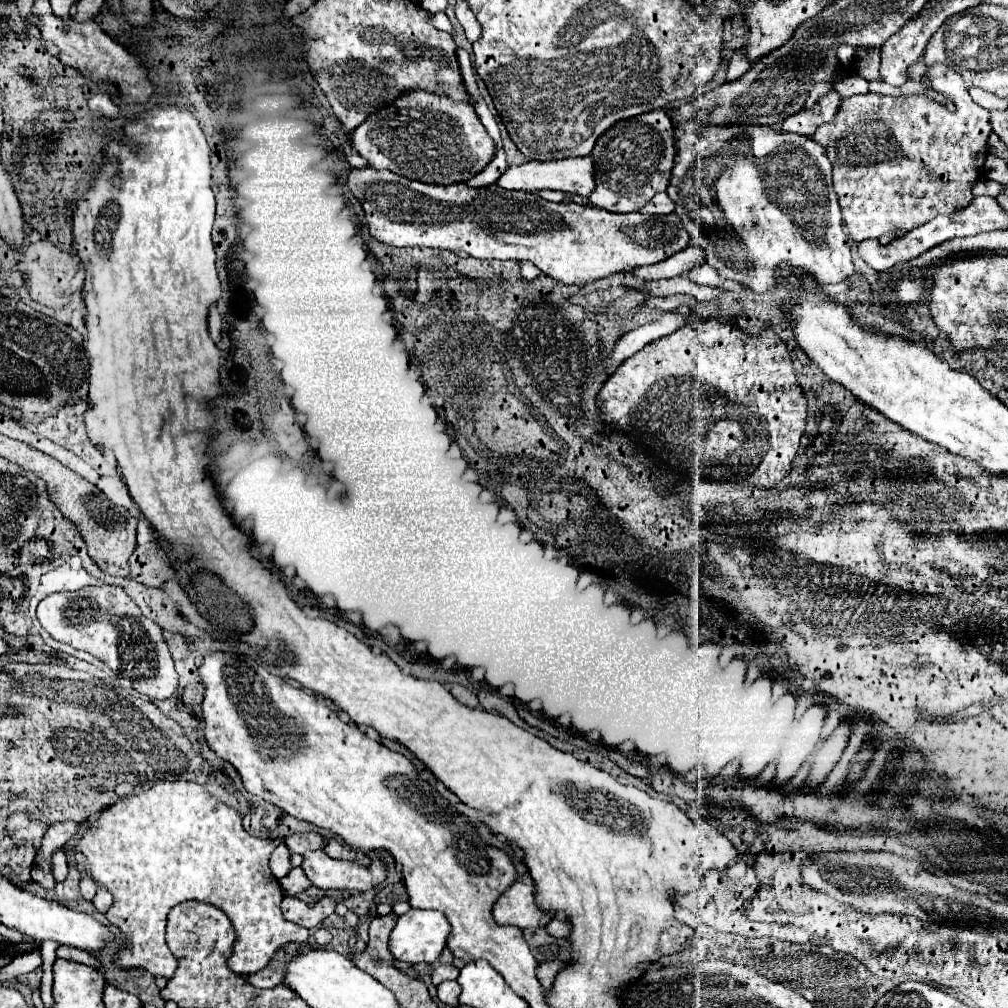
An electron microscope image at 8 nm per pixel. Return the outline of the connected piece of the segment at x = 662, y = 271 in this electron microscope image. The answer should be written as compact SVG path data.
M687 246L685 250L681 250L679 254L673 254L671 258L657 262L655 266L641 266L635 268L635 276L643 278L643 280L661 280L661 278L673 278L683 274L685 270L695 268L697 264L701 264L705 260L703 250L699 250L697 246Z

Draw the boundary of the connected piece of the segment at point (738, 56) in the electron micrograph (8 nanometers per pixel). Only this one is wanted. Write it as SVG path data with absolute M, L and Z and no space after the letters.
M741 48L741 50L735 50L735 52L733 52L733 58L731 58L731 62L729 62L727 80L735 80L735 78L739 78L741 74L745 74L745 72L749 70L749 66L751 66L751 64L749 64L749 60L747 60L743 48Z

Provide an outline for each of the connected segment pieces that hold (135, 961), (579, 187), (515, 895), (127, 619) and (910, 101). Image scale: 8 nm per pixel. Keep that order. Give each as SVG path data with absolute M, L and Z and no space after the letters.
M157 782L153 788L117 800L109 806L93 826L81 836L75 850L83 852L93 880L101 882L113 894L113 906L105 914L107 920L121 928L127 934L131 946L121 950L115 960L119 966L143 966L153 976L163 976L167 980L173 978L177 970L177 960L171 954L165 942L165 924L167 914L173 906L185 900L197 900L205 904L213 904L223 910L231 924L235 926L236 941L228 966L241 976L249 976L267 964L279 946L289 942L309 944L309 930L287 922L281 914L281 886L273 878L269 870L269 856L277 846L275 840L255 838L245 832L241 824L241 814L231 806L217 802L207 796L207 792L195 782Z
M591 156L509 166L509 168L499 176L497 184L499 184L501 188L507 188L507 190L525 190L525 192L535 192L535 190L561 190L561 192L569 192L569 194L587 196L587 194L591 192L591 186L595 186L595 182L593 182Z
M531 882L511 884L495 902L493 918L499 926L539 928L547 926L553 916L541 910L535 902L535 886Z
M101 584L85 586L77 592L49 594L39 602L37 618L55 640L93 654L113 672L121 670L121 676L129 678L139 694L153 700L167 700L177 692L179 674L173 668L163 630L139 610L123 586Z
M961 82L955 112L945 110L943 104L923 95L851 96L843 100L843 106L833 122L819 126L819 130L813 134L813 140L825 146L833 164L833 188L839 196L841 214L851 236L855 240L865 240L879 238L881 234L893 230L909 232L929 222L937 214L949 214L967 206L973 200L971 184L983 172L987 138L991 132L993 128L989 124L989 112L971 100L965 84Z

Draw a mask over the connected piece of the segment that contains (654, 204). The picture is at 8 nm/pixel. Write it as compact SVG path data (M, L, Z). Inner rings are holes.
M665 192L657 194L649 204L645 204L641 208L641 212L645 214L671 214L675 210L675 204L669 200L669 196Z

